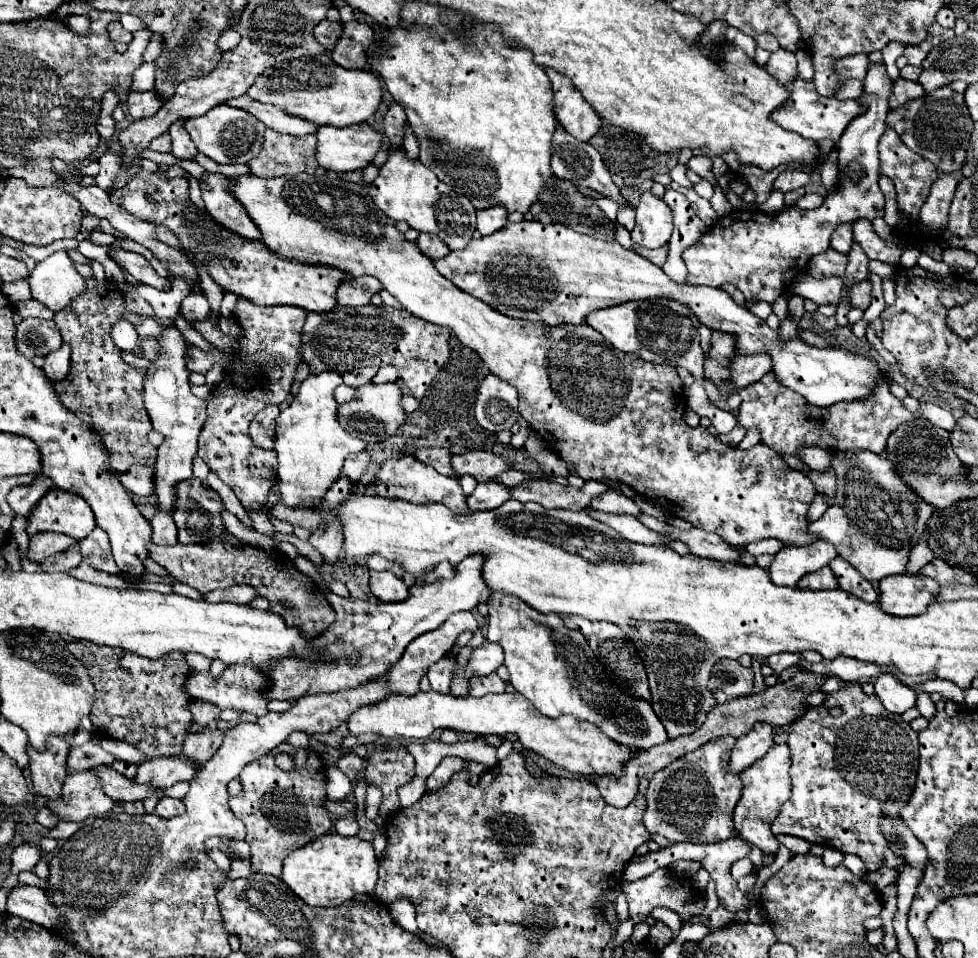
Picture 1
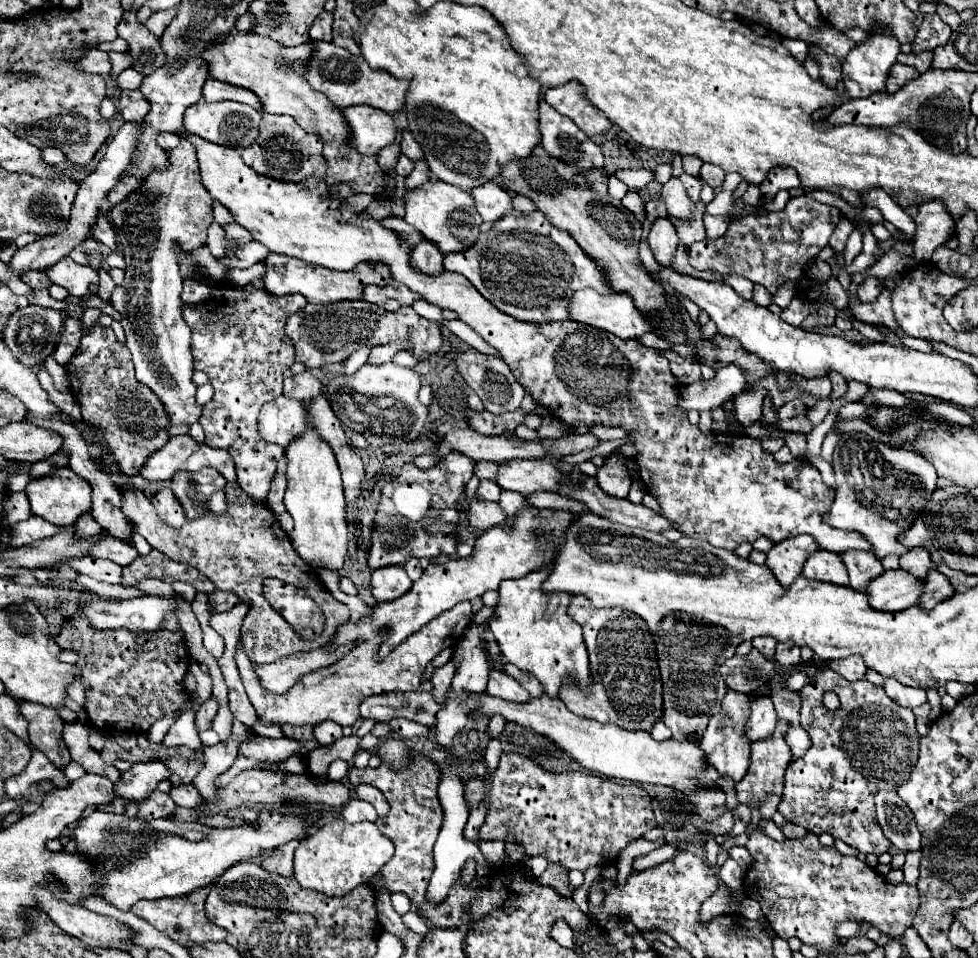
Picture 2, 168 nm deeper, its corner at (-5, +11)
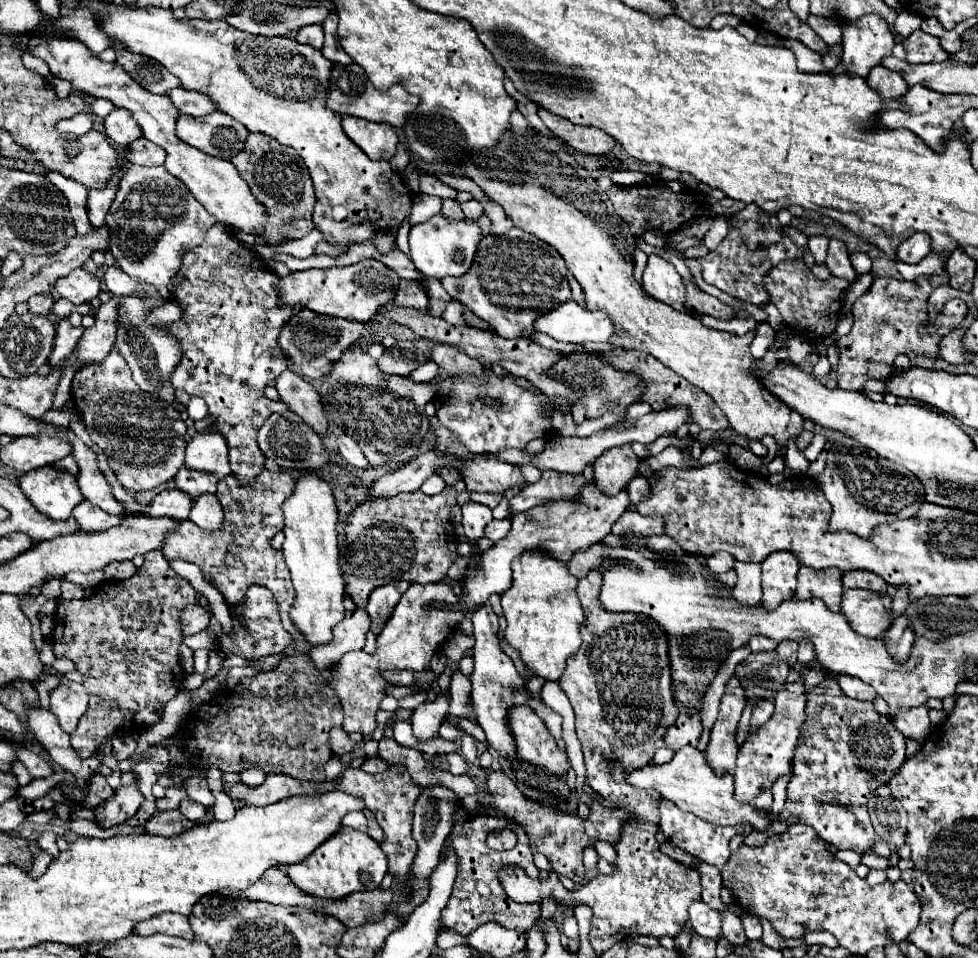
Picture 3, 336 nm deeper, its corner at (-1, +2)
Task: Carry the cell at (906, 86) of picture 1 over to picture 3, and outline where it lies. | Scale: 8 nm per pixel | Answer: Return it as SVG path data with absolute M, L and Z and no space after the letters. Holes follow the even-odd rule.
M883 65L873 67L873 71L867 75L867 83L869 83L869 87L873 87L875 91L879 91L881 95L893 97L893 99L905 95L907 89L909 89L907 83L903 83L901 75L897 75L895 71L885 69Z

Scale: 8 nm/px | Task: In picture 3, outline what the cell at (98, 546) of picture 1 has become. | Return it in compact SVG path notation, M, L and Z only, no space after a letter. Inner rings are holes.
M113 561L113 563L109 563L109 567L103 569L105 579L109 579L109 581L129 579L135 571L137 571L137 569L135 569L135 565L133 565L131 561Z

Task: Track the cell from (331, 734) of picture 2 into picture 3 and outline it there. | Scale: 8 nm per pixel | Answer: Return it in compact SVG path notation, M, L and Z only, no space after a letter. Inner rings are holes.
M335 727L331 731L331 749L335 755L339 755L339 757L347 755L353 751L353 747L355 747L355 743L349 739L349 735L343 731L343 727Z

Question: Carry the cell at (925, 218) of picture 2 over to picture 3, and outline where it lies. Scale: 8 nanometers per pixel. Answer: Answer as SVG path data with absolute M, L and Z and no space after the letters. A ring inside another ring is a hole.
M913 233L899 245L895 259L903 263L919 263L927 253L929 253L929 235Z

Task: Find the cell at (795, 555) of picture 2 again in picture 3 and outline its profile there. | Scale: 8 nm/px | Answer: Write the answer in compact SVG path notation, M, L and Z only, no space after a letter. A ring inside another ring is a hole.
M777 551L769 555L765 563L761 563L761 569L763 569L761 605L767 611L773 611L783 601L795 595L799 567L801 565L797 563L797 559L793 559L793 555L789 555L787 551Z

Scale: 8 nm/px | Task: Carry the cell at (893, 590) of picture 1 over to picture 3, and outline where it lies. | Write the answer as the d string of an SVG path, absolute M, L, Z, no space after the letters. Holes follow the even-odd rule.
M845 589L841 597L841 613L847 617L849 625L857 635L875 639L883 637L891 625L889 615L889 595L873 595L873 591Z

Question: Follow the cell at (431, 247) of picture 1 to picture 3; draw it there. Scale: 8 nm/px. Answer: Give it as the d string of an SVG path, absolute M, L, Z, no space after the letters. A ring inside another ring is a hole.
M401 281L397 295L393 299L395 307L403 309L415 309L415 311L425 311L427 309L427 295L421 287L419 281Z

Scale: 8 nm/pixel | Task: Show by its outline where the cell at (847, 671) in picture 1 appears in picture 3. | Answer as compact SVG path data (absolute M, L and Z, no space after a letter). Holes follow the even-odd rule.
M843 675L843 677L837 677L837 681L847 697L853 697L859 701L875 701L875 697L877 697L873 687L869 687L867 683L861 683L861 679L857 679L857 677Z

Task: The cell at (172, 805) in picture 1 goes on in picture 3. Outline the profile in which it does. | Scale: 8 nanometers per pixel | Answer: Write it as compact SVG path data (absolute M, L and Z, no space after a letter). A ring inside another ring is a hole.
M185 799L185 801L181 801L181 805L179 805L179 811L181 811L181 815L187 819L187 821L191 821L191 823L203 823L205 821L205 815L207 815L207 809L201 805L201 803L195 803L195 801L191 801L191 799Z

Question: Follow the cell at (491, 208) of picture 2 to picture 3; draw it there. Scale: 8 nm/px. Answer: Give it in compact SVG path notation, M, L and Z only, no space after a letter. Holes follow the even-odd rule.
M475 199L461 203L461 209L463 209L465 217L471 219L471 221L475 221L479 215L483 215L483 205L479 201L475 201Z

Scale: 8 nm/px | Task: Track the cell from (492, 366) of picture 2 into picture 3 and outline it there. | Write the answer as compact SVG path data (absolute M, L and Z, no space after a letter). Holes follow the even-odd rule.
M435 345L431 349L431 361L435 361L443 373L449 377L461 375L461 373L473 373L477 377L485 375L485 367L477 361L465 355L463 351L457 351L457 347L451 345Z

